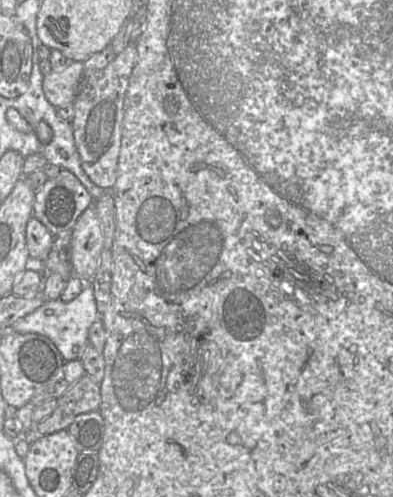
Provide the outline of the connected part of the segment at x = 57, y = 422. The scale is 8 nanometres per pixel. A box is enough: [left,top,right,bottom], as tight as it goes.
[35,375,100,435]

